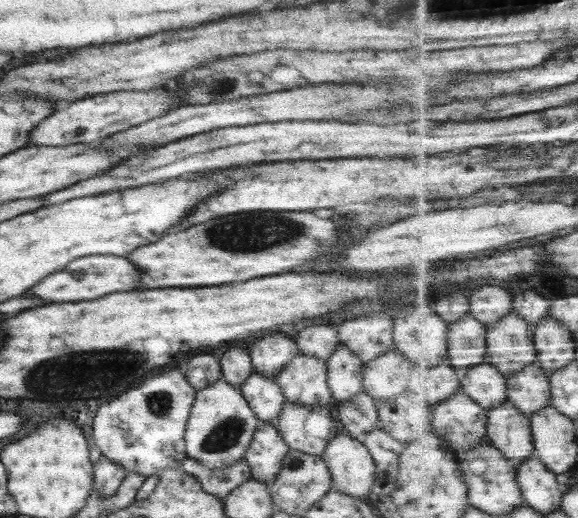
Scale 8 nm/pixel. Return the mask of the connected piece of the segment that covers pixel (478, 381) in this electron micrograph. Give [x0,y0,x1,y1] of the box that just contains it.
[460,361,509,410]

